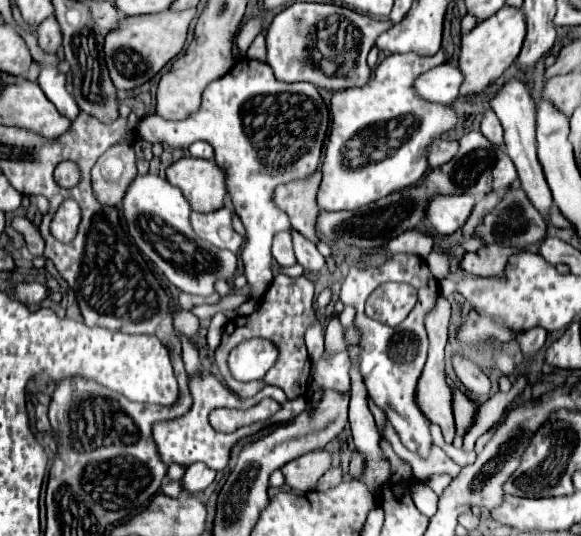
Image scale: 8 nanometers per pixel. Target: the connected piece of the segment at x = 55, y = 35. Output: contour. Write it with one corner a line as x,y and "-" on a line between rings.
50,16
46,22
42,22
42,26
38,26
36,34
38,34
38,46
46,54
56,54
58,52
58,48
62,44
62,32
60,32
60,26
58,26
54,16

